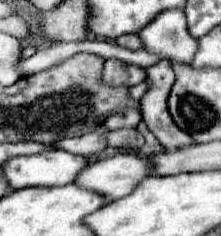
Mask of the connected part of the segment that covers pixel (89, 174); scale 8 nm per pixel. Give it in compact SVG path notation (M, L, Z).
M126 152L88 164L76 182L82 184L82 188L106 196L108 200L118 200L128 196L144 176L152 176L152 162L148 156Z

